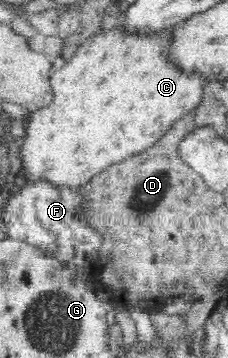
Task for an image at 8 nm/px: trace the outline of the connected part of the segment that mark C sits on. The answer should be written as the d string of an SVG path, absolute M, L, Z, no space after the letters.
M112 28L88 38L64 66L50 76L54 100L50 106L31 112L26 122L22 145L23 181L48 180L57 186L86 184L92 176L104 170L108 164L116 164L144 148L151 148L160 137L172 128L172 124L193 113L204 94L208 80L198 71L184 71L172 60L174 30L128 31Z

